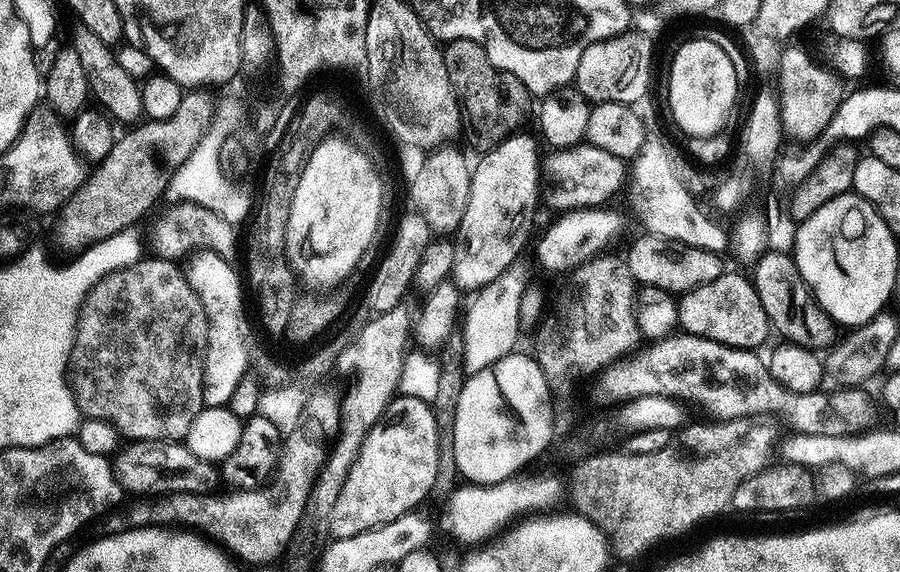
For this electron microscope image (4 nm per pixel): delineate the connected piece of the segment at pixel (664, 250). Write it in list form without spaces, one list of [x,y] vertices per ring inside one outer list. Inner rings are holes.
[[[640,234],[629,246],[626,259],[637,285],[658,286],[658,290],[673,294],[683,294],[698,286],[706,286],[706,282],[714,282],[714,278],[726,271],[726,264],[720,261],[723,259],[717,253],[651,234]]]

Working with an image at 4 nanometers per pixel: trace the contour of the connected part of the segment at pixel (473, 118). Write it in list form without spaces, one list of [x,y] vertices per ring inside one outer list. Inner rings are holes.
[[[450,40],[443,45],[446,69],[454,88],[461,91],[461,106],[467,123],[485,140],[488,146],[501,144],[508,136],[521,131],[524,119],[528,116],[530,94],[514,74],[504,72],[490,58],[478,42]]]

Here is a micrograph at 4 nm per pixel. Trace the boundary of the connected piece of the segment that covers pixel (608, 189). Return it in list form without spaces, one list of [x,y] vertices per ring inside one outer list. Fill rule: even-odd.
[[[582,142],[575,148],[557,148],[542,160],[542,200],[557,213],[577,208],[596,208],[607,205],[608,199],[626,184],[626,164],[614,154],[606,154],[598,146]]]

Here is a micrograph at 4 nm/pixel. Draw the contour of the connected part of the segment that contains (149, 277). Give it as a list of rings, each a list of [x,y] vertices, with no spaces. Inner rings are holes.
[[[141,258],[135,264],[106,274],[85,294],[80,313],[76,315],[76,337],[68,355],[66,373],[76,407],[85,417],[112,424],[129,441],[183,441],[190,422],[194,422],[204,407],[202,374],[208,323],[206,314],[198,311],[194,290],[176,266],[171,260]],[[191,328],[196,328],[196,340],[188,340],[184,333]]]

